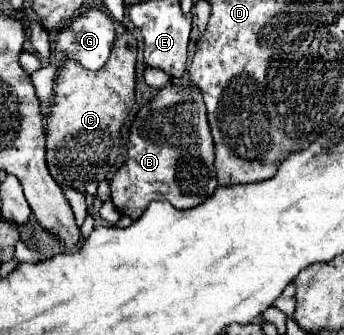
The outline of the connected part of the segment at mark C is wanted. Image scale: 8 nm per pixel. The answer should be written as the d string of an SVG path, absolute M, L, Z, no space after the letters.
M124 31L116 45L112 47L112 57L108 59L108 65L100 69L100 73L88 73L86 69L80 69L76 61L66 61L56 77L56 97L50 105L48 113L48 131L46 131L46 165L52 173L54 181L60 187L70 187L76 191L84 191L84 187L90 181L110 181L120 167L122 161L126 161L126 147L128 147L128 135L122 131L128 115L134 109L134 65L136 65L136 37L130 31Z

